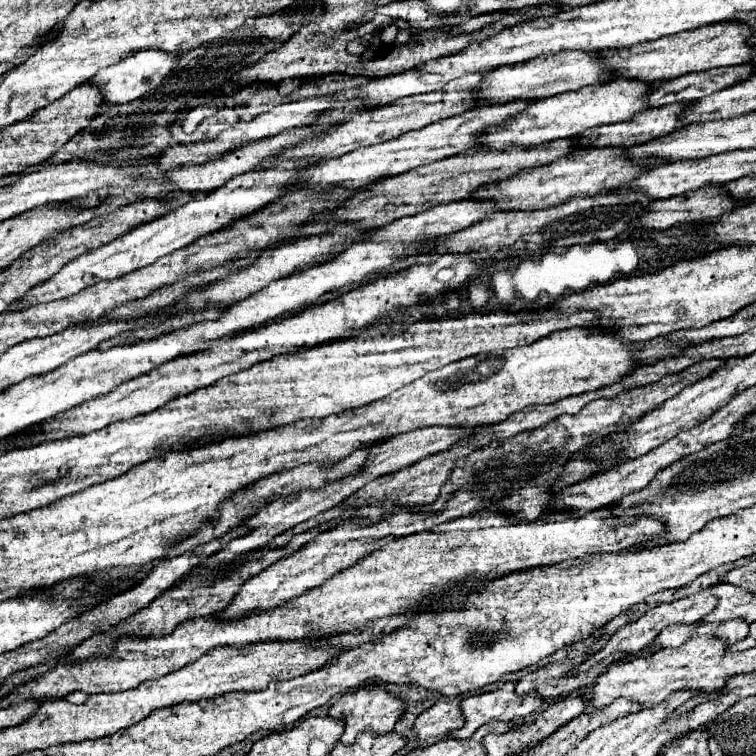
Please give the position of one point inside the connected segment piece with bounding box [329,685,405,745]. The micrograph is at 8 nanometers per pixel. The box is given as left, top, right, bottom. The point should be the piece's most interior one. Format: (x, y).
(375, 707)

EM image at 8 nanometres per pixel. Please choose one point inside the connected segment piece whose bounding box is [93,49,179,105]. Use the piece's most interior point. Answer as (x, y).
(140, 74)

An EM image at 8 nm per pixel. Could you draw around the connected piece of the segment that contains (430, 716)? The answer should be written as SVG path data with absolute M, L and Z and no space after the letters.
M439 701L431 709L423 711L415 723L415 735L419 737L419 745L427 747L441 739L445 739L451 731L461 729L465 717L461 715L461 701Z

